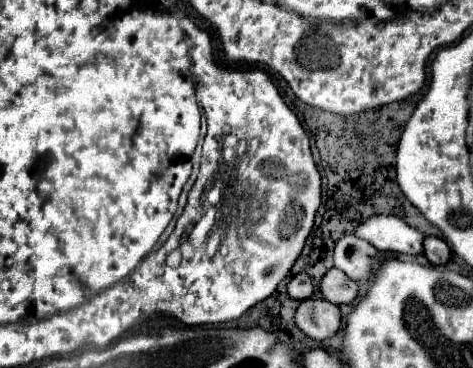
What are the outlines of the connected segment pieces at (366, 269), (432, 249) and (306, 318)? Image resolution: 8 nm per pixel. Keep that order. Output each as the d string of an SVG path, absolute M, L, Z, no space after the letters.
M345 235L335 243L335 267L353 281L367 279L371 275L375 257L377 249L355 235Z
M425 237L423 249L425 249L425 251L423 251L425 257L427 257L429 263L433 263L433 265L445 265L445 263L449 261L449 257L451 257L449 245L447 245L443 239L439 239L439 237Z
M313 297L313 299L305 299L299 303L299 307L295 311L295 323L305 335L321 341L339 331L341 313L339 313L337 305L333 305L325 299Z

